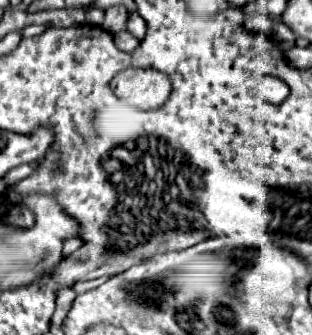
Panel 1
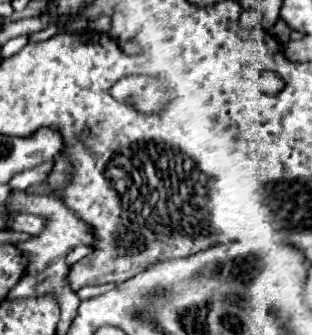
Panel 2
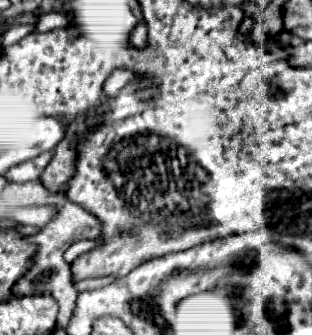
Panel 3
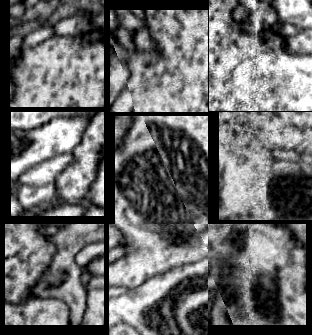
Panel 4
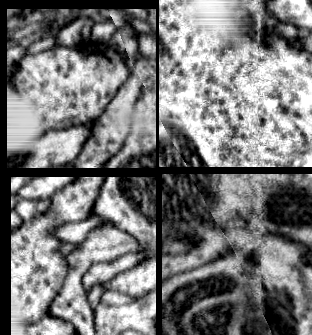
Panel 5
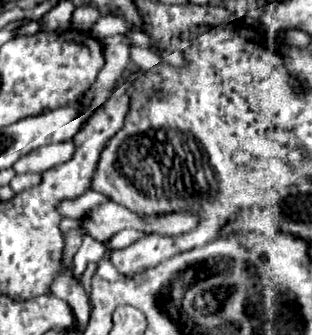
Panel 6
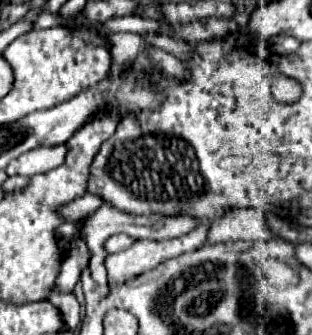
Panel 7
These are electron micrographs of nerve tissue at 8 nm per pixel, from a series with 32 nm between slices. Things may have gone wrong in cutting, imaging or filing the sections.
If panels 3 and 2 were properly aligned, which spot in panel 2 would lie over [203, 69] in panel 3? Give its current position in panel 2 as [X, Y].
[199, 63]

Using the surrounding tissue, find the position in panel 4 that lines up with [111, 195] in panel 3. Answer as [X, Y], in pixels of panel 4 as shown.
[126, 210]

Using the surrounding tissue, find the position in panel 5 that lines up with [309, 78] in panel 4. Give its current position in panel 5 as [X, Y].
[311, 79]

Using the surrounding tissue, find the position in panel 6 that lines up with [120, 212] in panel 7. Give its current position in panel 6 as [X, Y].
[130, 208]

